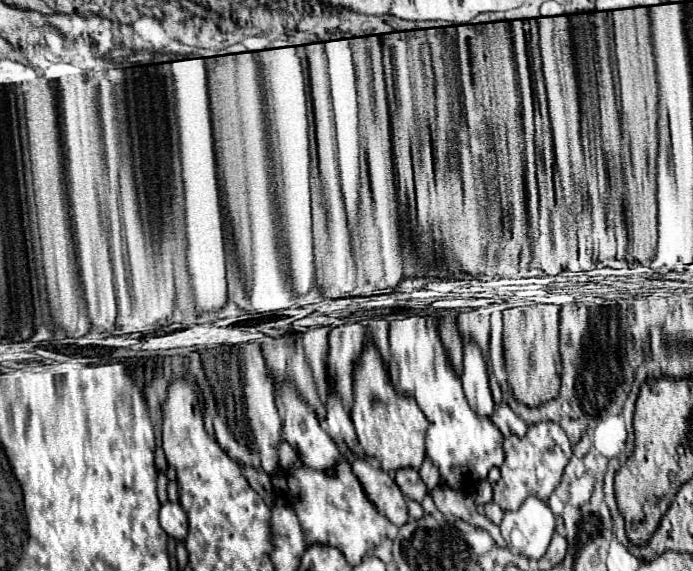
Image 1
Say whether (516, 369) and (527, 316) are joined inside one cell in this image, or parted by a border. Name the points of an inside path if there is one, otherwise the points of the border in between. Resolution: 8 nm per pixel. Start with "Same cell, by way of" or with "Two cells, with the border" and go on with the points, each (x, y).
Same cell, by way of (518, 367), (529, 338)

